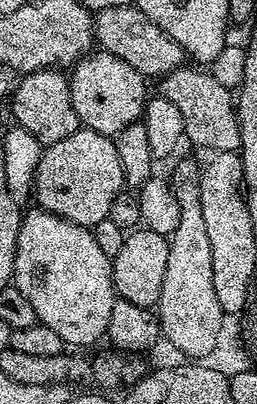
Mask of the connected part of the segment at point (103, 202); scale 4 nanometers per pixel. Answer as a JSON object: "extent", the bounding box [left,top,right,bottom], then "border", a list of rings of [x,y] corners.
{"extent":[33,126,125,229],"border":[[[80,126],[69,138],[48,144],[42,151],[39,161],[33,164],[36,205],[83,228],[92,229],[97,222],[108,219],[113,202],[125,188],[114,139]]]}

